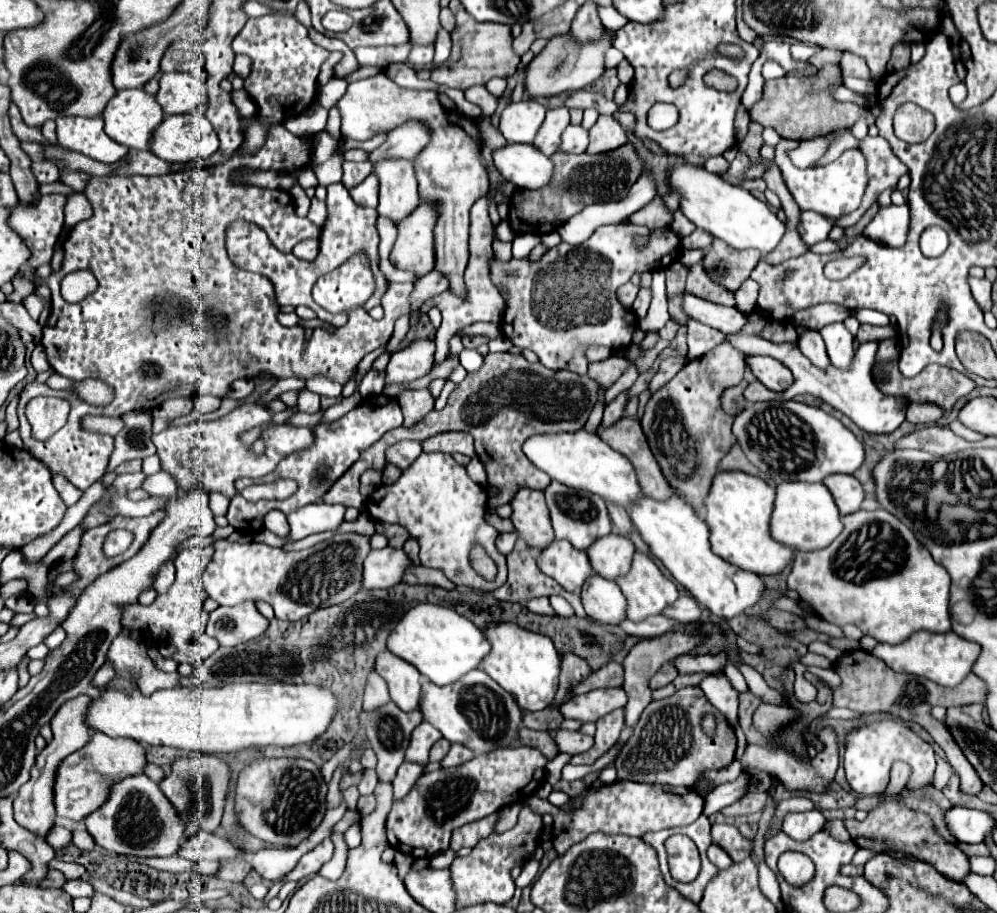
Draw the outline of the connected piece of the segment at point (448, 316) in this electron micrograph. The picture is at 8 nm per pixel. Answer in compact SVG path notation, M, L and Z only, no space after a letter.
M481 197L473 207L471 207L471 237L469 237L469 263L465 269L465 297L459 297L459 295L453 295L451 291L445 291L441 295L437 295L435 299L427 301L427 305L423 309L431 309L433 305L437 305L441 309L442 322L435 334L436 353L435 363L442 363L448 354L449 339L453 335L457 335L457 331L473 325L475 321L493 321L493 323L501 323L501 317L503 317L503 311L505 311L505 303L497 291L497 287L491 283L491 277L489 277L489 263L491 263L491 257L493 257L493 249L491 249L491 237L493 229L491 229L491 219L489 219L489 203L485 197Z

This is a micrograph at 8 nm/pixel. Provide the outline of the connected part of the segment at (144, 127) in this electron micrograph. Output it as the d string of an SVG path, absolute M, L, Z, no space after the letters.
M123 89L123 91L117 91L117 95L109 101L109 105L103 111L103 119L105 119L105 131L113 141L117 141L129 149L147 151L151 145L155 129L163 121L163 109L155 101L155 97L147 95L147 91Z

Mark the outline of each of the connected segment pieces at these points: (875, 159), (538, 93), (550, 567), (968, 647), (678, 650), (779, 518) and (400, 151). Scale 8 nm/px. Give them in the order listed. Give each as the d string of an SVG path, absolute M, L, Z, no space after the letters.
M867 137L865 141L859 143L859 149L867 159L869 185L861 207L855 209L851 215L843 215L841 219L835 219L835 225L839 227L855 225L861 219L861 215L877 201L877 197L885 189L895 187L897 181L907 173L907 165L899 161L899 157L891 151L891 145L883 137Z
M607 33L603 41L589 43L589 45L575 45L567 35L553 37L545 49L533 57L533 61L525 69L525 91L529 97L553 97L565 91L577 91L591 85L603 71L603 55L611 47L613 35Z
M553 541L539 559L545 575L553 577L565 591L579 593L583 583L593 575L593 567L585 551L577 551L567 541Z
M919 631L919 633L911 635L911 639L899 643L899 645L877 643L877 647L871 653L875 657L883 659L895 671L919 675L919 677L931 679L943 687L957 687L971 673L981 649L977 643L963 639L953 631L949 631L949 633L927 633L927 631L921 633Z
M685 625L683 629L677 629L675 633L667 633L663 637L657 639L645 639L639 641L625 657L623 667L625 667L625 693L627 693L627 707L625 707L625 727L635 727L635 723L639 721L639 715L643 713L643 709L651 703L651 689L649 689L649 677L665 663L671 661L677 655L687 653L689 649L693 649L695 645L701 643L701 635L697 633L697 629L693 625Z
M787 481L777 485L777 499L771 517L771 535L785 545L799 551L813 551L827 547L843 531L841 513L835 507L835 499L823 483L803 483Z
M411 121L411 123L403 123L403 127L397 127L389 133L387 141L371 151L369 161L377 163L379 159L385 157L393 157L393 159L415 159L423 147L429 143L431 133L427 123L423 121Z

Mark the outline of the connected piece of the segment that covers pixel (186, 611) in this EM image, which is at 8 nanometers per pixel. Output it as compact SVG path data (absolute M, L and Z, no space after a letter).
M211 545L183 549L175 557L177 573L175 573L175 583L171 585L171 589L165 595L157 595L157 599L149 607L143 607L139 603L129 605L123 611L123 627L139 629L139 631L143 631L145 637L153 639L155 643L165 641L167 637L171 637L173 633L177 633L181 629L193 629L193 635L205 631L205 623L207 623L209 613L203 609L203 603L207 599L207 591L201 583L201 575L203 575L209 561L211 561Z

